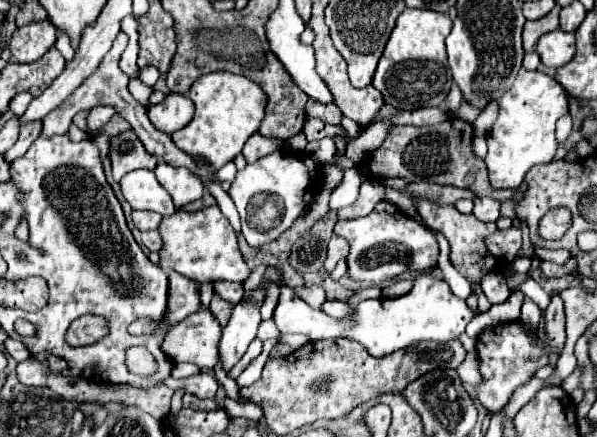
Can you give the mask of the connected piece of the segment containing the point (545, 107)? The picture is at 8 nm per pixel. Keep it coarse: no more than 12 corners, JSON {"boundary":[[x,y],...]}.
{"boundary":[[521,68],[499,100],[485,164],[517,188],[557,152],[563,88]]}

